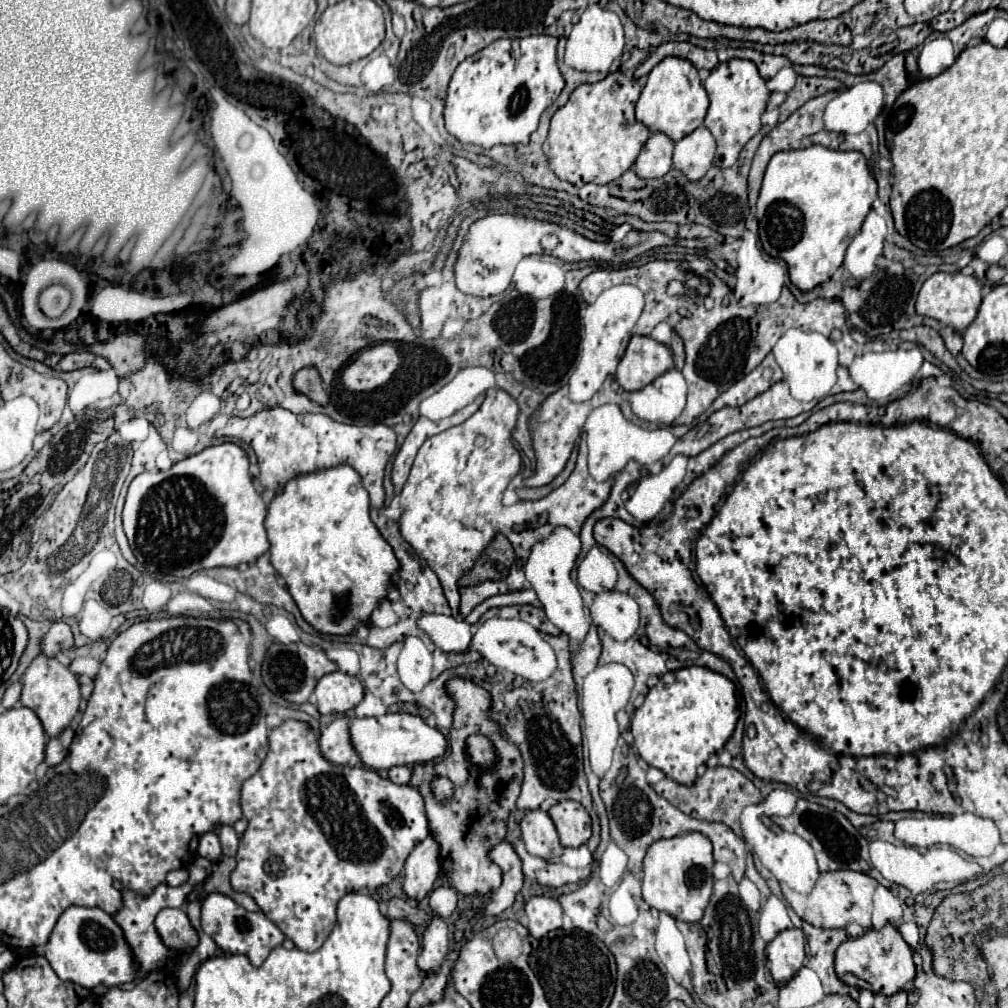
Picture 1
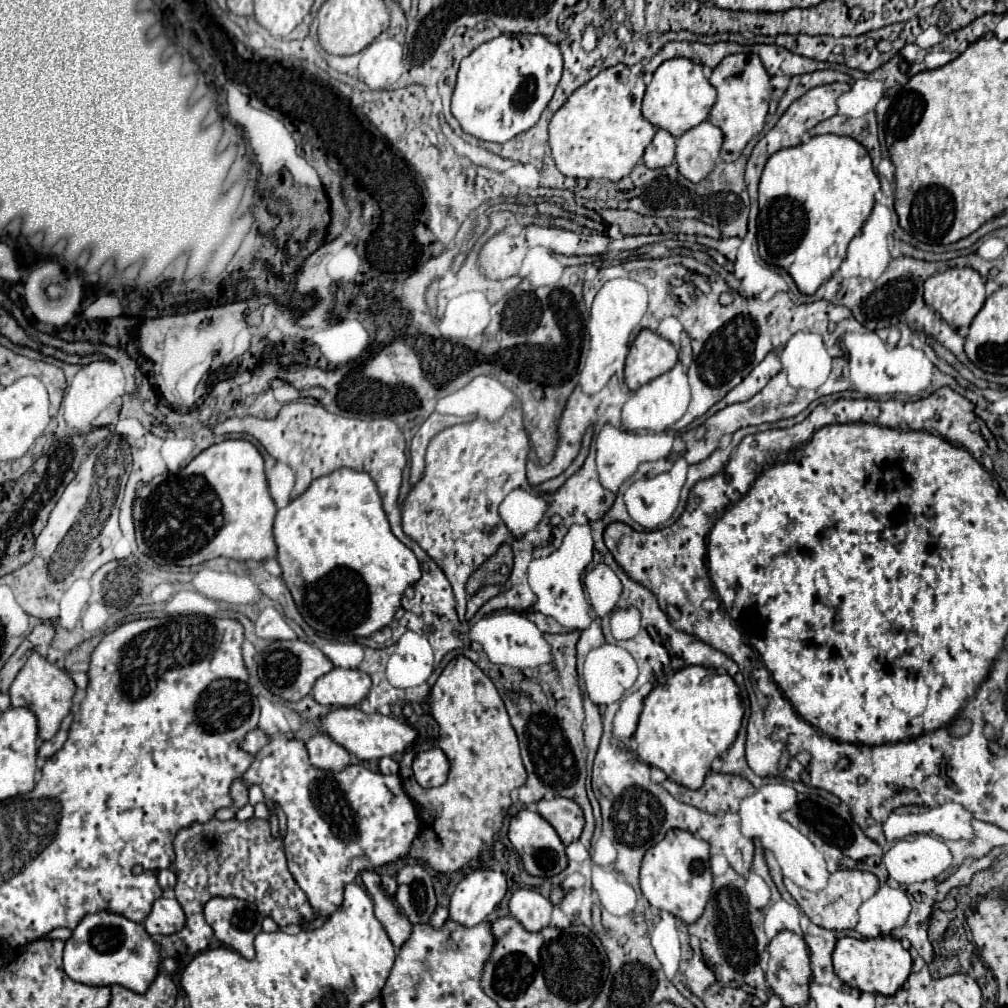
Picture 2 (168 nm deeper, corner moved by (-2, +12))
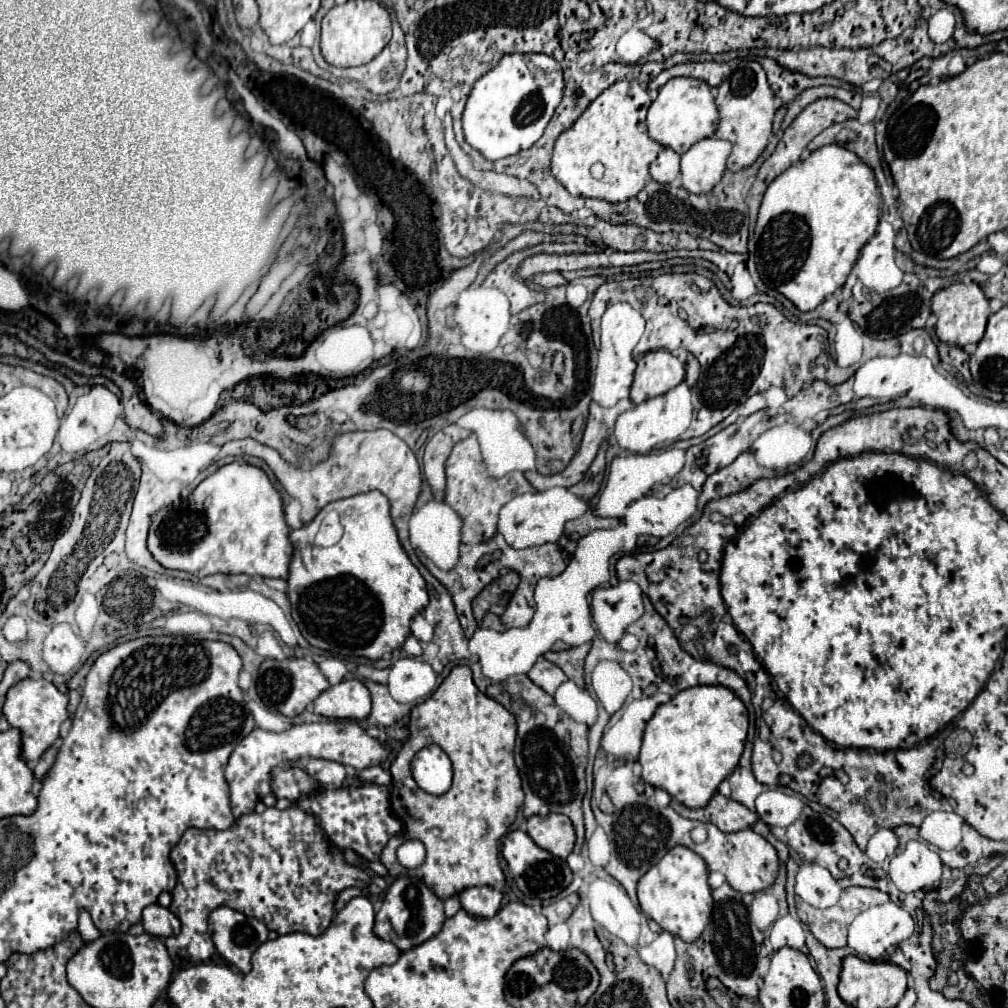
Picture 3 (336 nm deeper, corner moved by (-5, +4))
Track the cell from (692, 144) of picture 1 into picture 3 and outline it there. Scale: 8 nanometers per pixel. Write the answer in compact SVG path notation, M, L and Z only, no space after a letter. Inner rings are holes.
M717 137L697 141L681 155L683 187L689 193L709 193L725 171L725 161L731 153L731 143Z

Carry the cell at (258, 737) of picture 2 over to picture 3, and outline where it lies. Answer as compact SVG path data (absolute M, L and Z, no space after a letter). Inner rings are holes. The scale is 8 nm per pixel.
M329 719L321 723L303 723L283 733L255 729L235 747L225 769L225 779L231 791L231 811L235 819L239 819L245 813L251 813L257 801L261 801L265 795L271 793L271 769L275 765L295 761L299 757L329 759L329 761L337 761L361 771L371 765L383 763L389 757L389 749L379 739L371 737L357 721Z

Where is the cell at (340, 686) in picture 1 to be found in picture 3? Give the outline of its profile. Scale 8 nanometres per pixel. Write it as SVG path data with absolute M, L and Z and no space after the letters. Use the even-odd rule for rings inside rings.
M345 679L323 691L313 711L335 719L365 719L371 713L371 695L359 679Z

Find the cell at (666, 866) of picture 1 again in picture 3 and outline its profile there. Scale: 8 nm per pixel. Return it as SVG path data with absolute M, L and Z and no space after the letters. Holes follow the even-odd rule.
M677 845L665 853L665 857L653 865L637 885L637 897L641 909L661 925L661 929L679 935L683 941L695 941L711 921L713 897L707 883L707 863L689 847Z

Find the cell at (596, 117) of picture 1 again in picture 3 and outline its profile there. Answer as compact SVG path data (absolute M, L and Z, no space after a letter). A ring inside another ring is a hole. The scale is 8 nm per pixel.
M615 81L607 87L581 117L565 129L555 143L551 157L551 173L571 193L581 197L597 197L611 203L635 197L649 179L649 165L657 159L661 145L647 135L647 109L651 97L637 81ZM601 161L605 165L605 179L593 179L591 165Z

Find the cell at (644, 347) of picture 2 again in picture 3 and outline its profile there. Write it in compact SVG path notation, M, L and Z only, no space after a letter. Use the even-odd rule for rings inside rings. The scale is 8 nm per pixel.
M667 349L649 351L637 361L635 379L631 385L631 401L643 403L645 399L667 393L685 379L685 365Z

